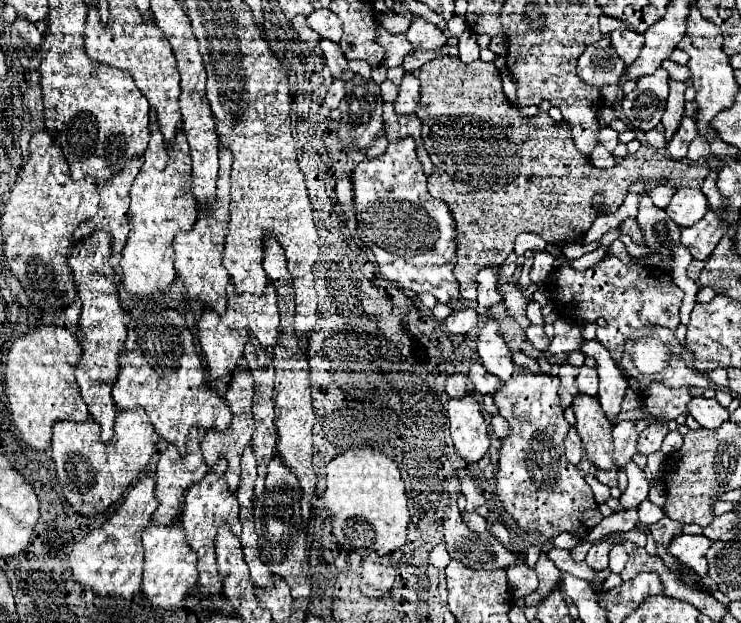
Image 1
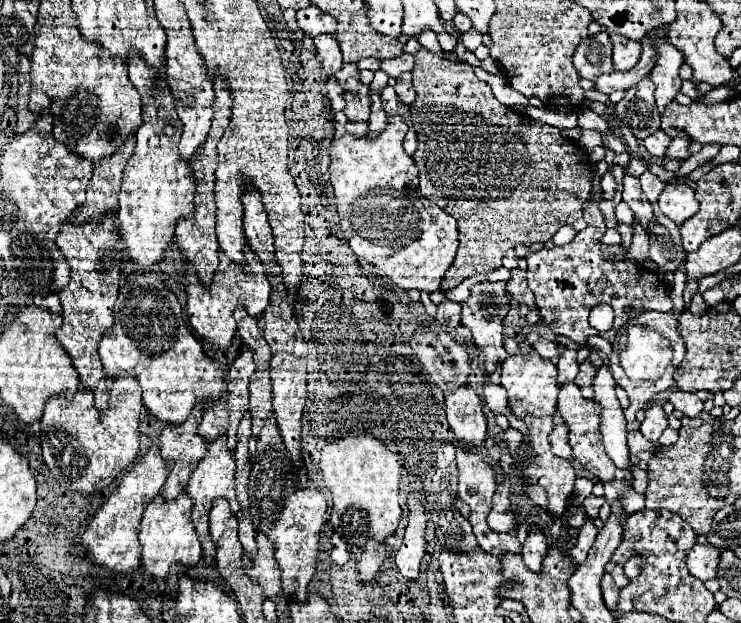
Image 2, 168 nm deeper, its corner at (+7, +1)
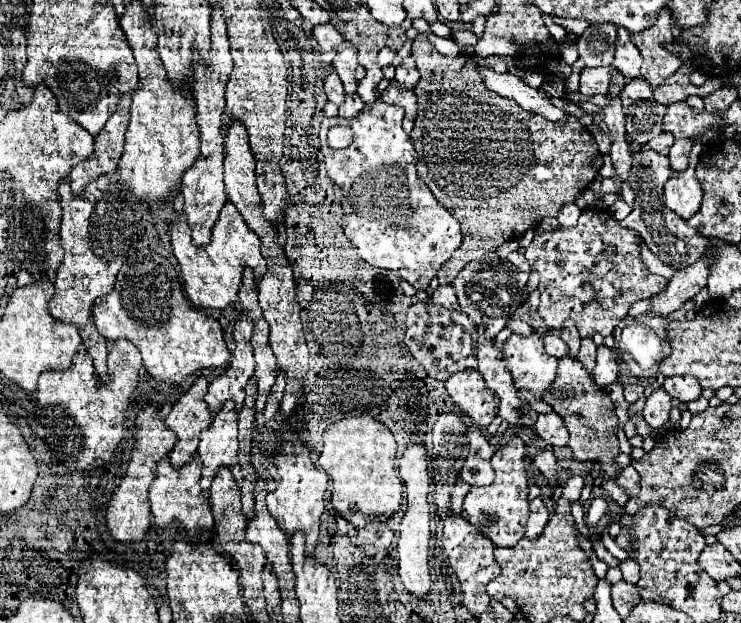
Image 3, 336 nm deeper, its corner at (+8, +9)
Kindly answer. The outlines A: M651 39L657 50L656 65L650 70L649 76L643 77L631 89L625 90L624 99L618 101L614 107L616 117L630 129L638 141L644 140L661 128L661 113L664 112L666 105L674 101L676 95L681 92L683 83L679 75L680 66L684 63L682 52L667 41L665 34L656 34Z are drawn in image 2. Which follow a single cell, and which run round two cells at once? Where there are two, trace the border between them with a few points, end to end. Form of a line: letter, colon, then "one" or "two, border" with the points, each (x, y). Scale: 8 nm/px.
A: two, border (649, 75), (654, 85), (655, 104), (660, 114)

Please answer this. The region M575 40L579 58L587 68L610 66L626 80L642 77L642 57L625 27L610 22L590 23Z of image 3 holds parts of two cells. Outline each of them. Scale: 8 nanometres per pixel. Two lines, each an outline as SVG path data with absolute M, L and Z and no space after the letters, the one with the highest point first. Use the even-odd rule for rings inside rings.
M590 23L588 27L583 30L581 37L575 39L579 58L585 62L584 64L587 68L612 66L617 34L618 26L613 23Z
M618 26L615 41L615 55L611 68L616 69L626 80L642 77L640 69L642 57L637 46L630 41L630 33L625 27Z

